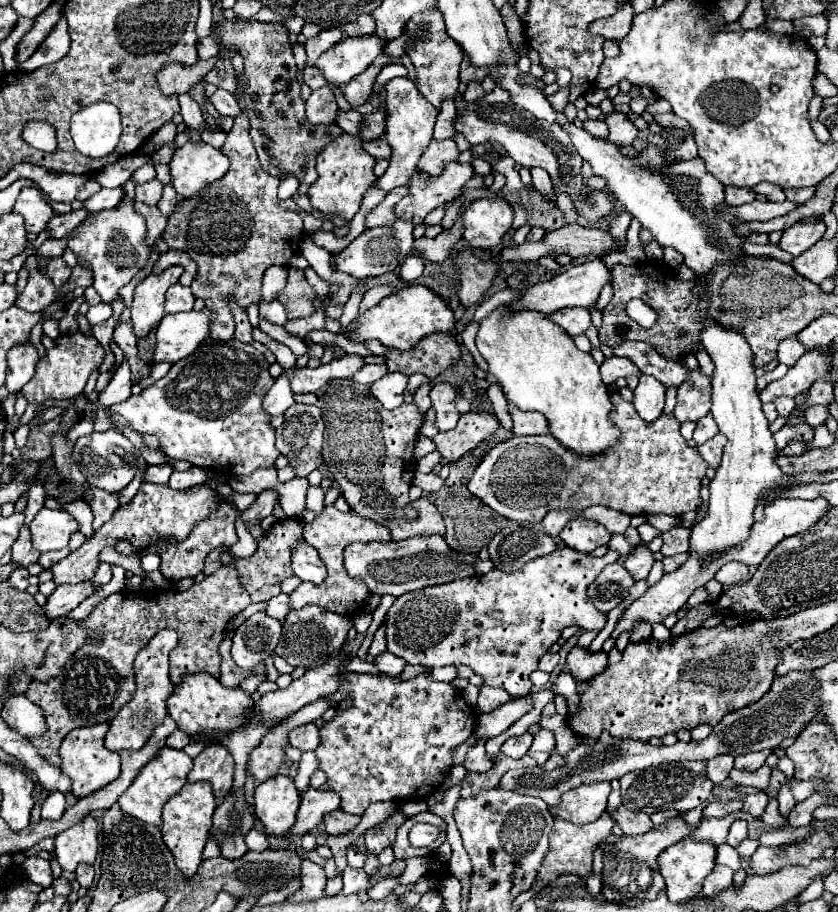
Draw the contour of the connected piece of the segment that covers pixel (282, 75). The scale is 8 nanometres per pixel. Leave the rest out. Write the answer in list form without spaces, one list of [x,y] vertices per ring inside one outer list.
[[[222,20],[214,26],[214,36],[218,42],[230,50],[240,50],[244,56],[244,72],[240,76],[244,96],[246,96],[246,112],[250,118],[250,138],[258,152],[264,172],[284,180],[286,176],[296,176],[302,184],[312,184],[316,180],[316,154],[338,134],[342,134],[336,124],[312,124],[304,114],[304,100],[300,98],[300,84],[296,80],[296,62],[288,42],[288,28],[280,22],[256,22],[256,20]]]

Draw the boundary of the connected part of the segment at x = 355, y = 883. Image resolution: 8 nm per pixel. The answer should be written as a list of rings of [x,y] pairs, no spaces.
[[[347,866],[342,873],[342,881],[342,893],[344,895],[356,893],[358,890],[368,891],[371,888],[369,876],[363,868],[354,870]]]

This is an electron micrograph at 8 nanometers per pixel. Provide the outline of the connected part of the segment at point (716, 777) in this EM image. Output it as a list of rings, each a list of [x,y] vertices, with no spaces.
[[[730,754],[716,756],[706,762],[706,776],[714,784],[722,784],[728,778],[728,772],[732,770],[732,766],[734,766],[734,756],[730,756]]]

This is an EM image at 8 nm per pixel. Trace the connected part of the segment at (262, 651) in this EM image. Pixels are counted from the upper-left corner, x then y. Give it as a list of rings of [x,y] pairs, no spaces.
[[[256,612],[250,616],[232,638],[232,658],[234,662],[250,672],[260,660],[270,656],[280,640],[282,622],[270,618],[266,612]]]

